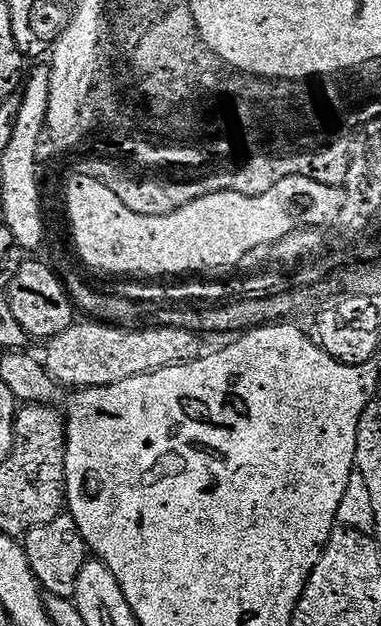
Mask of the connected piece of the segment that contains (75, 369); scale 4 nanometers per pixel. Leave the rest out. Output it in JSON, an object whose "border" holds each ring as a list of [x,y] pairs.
{"border":[[[96,320],[74,324],[69,330],[48,339],[43,357],[43,365],[50,376],[69,388],[90,386],[110,386],[125,378],[134,378],[162,370],[168,366],[178,366],[192,362],[198,357],[198,335],[189,330],[181,330],[180,325],[150,326],[148,328],[122,328],[107,326]]]}

